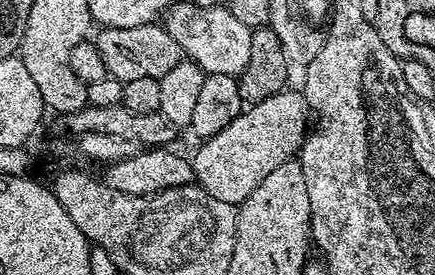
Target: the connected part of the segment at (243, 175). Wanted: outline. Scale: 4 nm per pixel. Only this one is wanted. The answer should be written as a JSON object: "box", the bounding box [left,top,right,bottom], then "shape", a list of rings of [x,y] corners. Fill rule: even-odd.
{"box":[192,90,308,206],"shape":[[[283,90],[275,94],[272,98],[264,98],[264,102],[251,104],[240,115],[233,120],[220,134],[205,137],[198,148],[198,153],[192,156],[194,167],[194,180],[199,188],[203,188],[212,198],[220,198],[220,202],[240,206],[280,166],[285,160],[291,159],[301,149],[302,142],[306,138],[308,131],[308,109],[306,97],[301,91],[290,92]]]}

